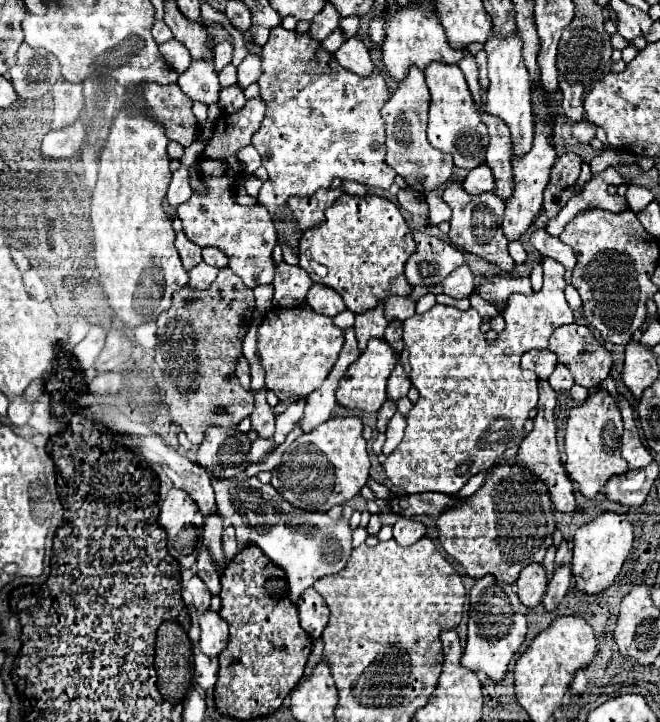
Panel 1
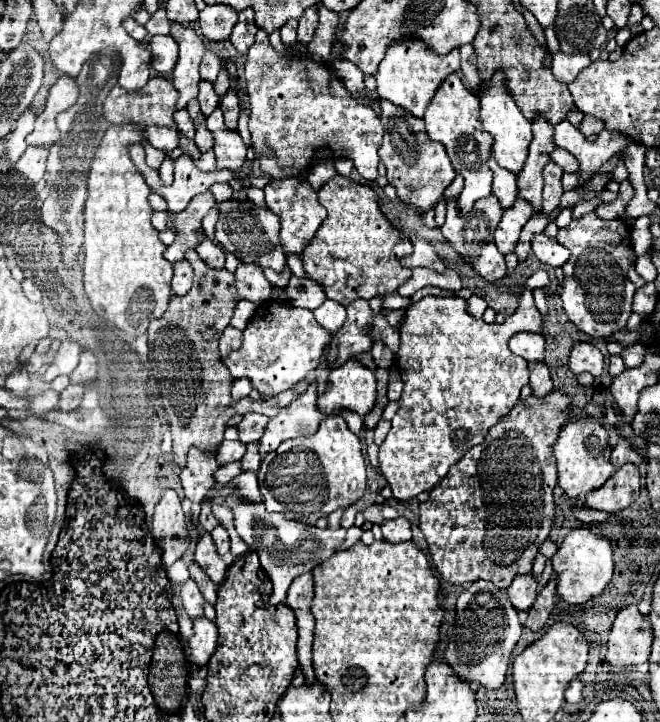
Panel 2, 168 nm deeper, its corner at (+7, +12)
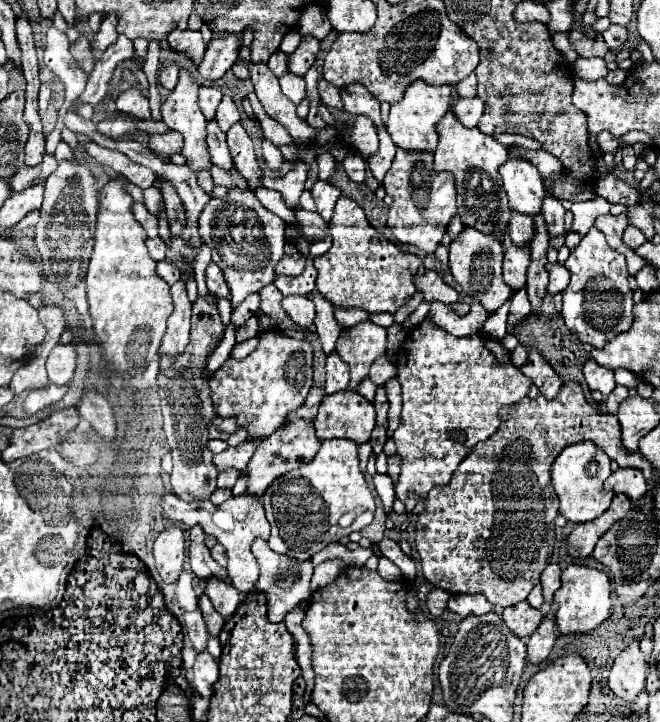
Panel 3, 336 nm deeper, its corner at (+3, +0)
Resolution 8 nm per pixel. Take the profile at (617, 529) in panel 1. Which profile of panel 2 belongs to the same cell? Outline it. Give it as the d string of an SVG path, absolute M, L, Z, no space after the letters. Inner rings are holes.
M590 528L570 530L564 542L560 544L556 556L552 558L552 566L556 574L556 584L558 584L556 588L558 596L570 606L582 606L588 600L600 596L612 578L614 562L612 562L610 540L596 536Z

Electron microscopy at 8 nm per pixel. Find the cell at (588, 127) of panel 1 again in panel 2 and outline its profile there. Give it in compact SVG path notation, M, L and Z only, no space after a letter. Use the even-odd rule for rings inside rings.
M584 116L582 124L580 124L580 132L582 132L584 136L590 136L590 134L596 134L596 132L602 132L602 130L604 130L602 120L598 120L598 118L594 118L594 116Z

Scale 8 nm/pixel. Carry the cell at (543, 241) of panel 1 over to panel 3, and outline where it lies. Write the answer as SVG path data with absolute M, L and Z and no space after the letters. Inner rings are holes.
M546 264L546 270L550 274L550 282L548 282L548 292L550 294L556 294L556 292L562 292L570 280L570 272L564 264Z

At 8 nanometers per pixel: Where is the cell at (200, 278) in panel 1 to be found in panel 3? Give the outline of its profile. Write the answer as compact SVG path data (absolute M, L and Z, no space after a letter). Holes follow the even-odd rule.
M178 280L170 288L174 300L174 312L168 318L168 330L160 344L160 354L180 354L190 342L190 300L186 294L186 284Z

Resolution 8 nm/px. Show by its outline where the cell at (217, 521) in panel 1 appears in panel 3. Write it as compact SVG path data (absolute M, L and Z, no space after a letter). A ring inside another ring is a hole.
M206 578L204 592L224 618L232 616L232 612L236 612L238 604L244 600L244 594L240 594L228 580L222 578Z

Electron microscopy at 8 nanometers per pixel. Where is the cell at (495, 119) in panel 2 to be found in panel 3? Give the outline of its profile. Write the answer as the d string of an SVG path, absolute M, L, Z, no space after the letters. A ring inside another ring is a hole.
M508 156L508 160L500 166L500 176L514 210L530 216L540 212L542 196L546 196L544 180L526 158Z

